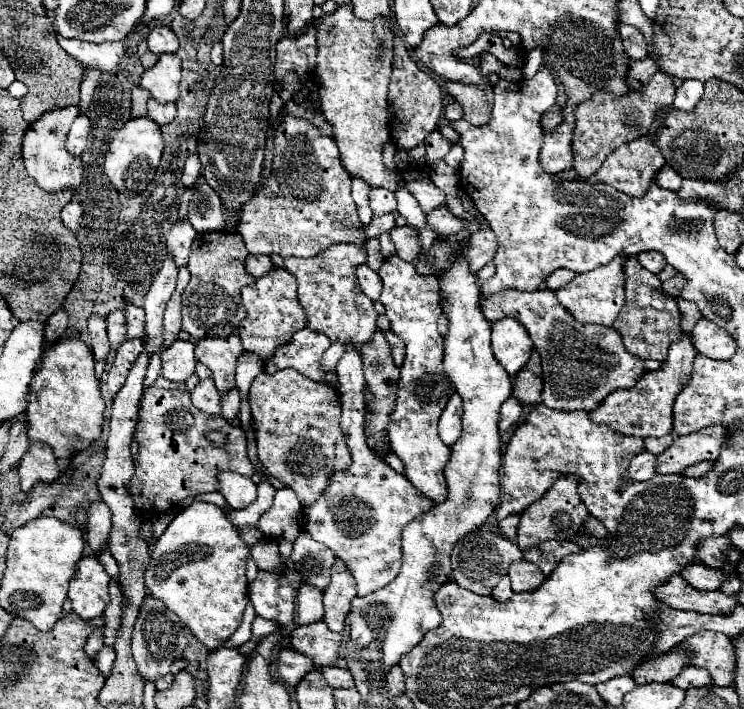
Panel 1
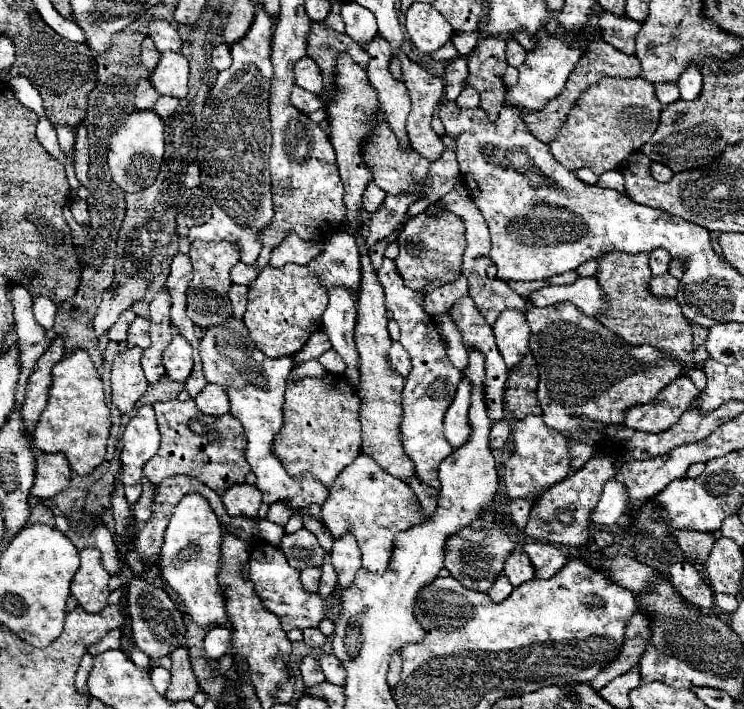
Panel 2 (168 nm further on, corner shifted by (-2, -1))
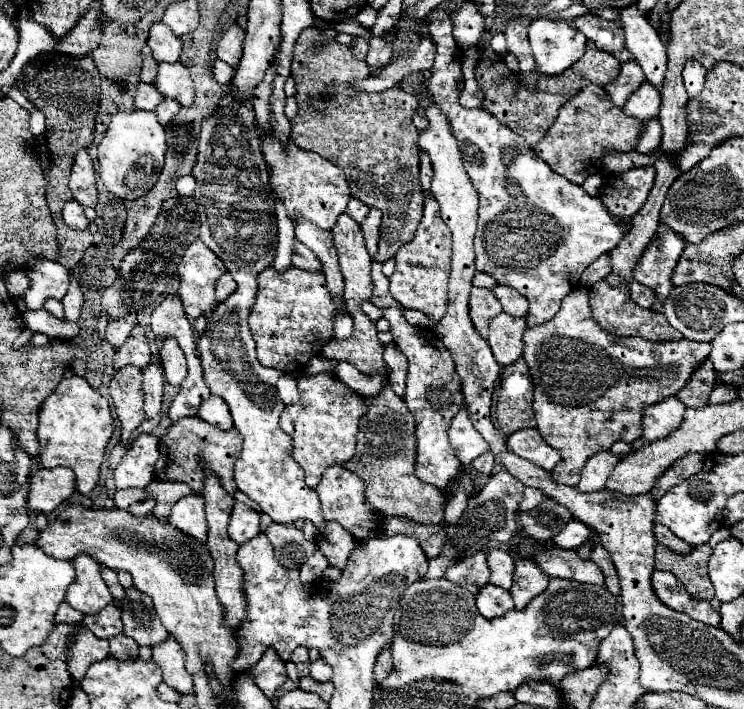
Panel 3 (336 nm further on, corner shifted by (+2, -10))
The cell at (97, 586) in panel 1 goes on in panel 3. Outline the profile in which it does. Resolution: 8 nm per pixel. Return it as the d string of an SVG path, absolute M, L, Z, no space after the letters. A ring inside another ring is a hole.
M80 555L74 559L74 567L76 579L66 591L66 601L84 615L100 613L108 603L112 603L108 585L100 575L102 565L90 555Z

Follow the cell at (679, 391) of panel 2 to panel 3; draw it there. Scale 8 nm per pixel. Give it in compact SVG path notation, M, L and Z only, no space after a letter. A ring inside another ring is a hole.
M668 397L660 403L650 405L642 417L642 437L644 445L668 437L682 423L686 405L678 397Z

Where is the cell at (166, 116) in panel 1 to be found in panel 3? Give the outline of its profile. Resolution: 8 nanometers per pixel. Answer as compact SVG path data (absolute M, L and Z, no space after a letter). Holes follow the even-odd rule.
M164 99L158 107L156 107L156 117L158 117L158 121L162 123L162 125L166 125L176 113L180 111L180 105L174 101L174 99Z

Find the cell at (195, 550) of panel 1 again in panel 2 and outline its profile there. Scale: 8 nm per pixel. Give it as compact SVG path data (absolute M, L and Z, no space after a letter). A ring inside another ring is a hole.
M200 494L184 496L174 508L174 514L164 534L164 544L160 552L160 570L166 580L166 590L174 598L178 598L178 602L182 602L182 606L188 610L194 622L202 628L210 626L212 622L218 622L222 626L228 624L224 596L216 582L220 570L220 542L222 542L220 520L210 508L208 500Z

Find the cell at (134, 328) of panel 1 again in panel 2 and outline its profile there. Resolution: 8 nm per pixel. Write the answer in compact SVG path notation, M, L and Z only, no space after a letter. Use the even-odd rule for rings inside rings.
M138 316L130 328L128 328L128 338L126 338L126 348L134 348L140 346L142 350L148 350L150 346L150 322L142 316Z

